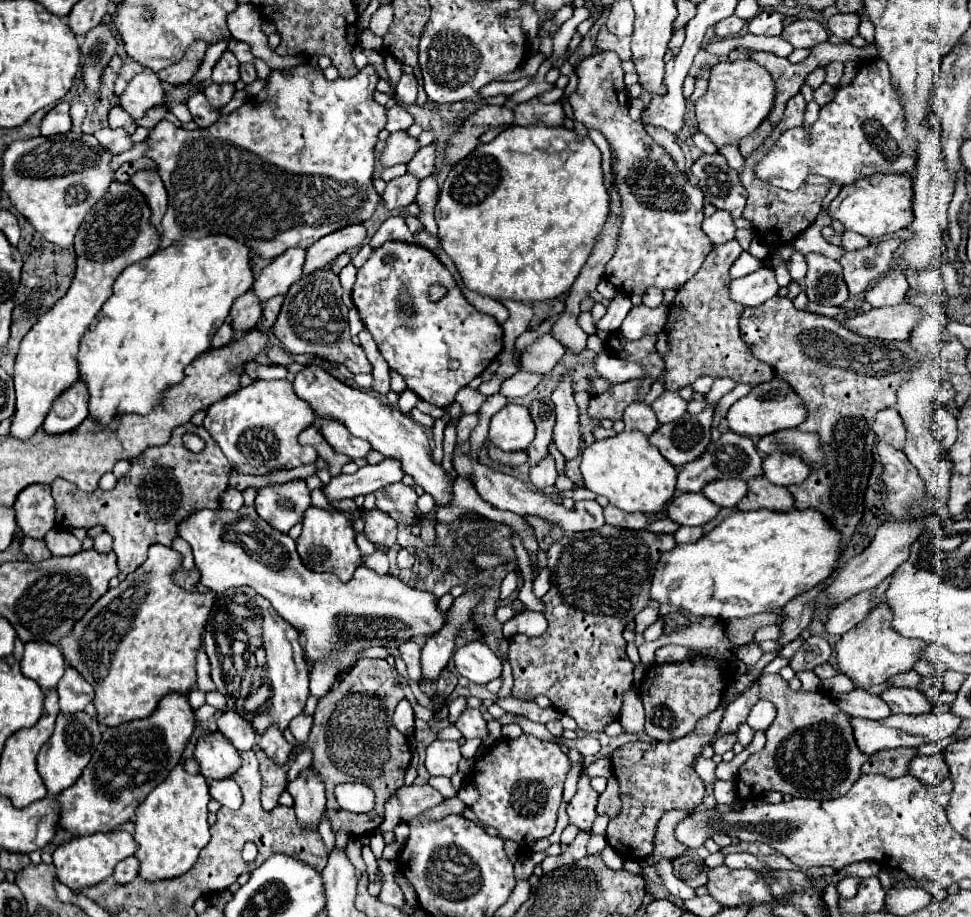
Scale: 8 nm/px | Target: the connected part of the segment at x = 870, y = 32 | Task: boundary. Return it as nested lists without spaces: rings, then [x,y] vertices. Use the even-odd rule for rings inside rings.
[[[866,14],[861,16],[860,36],[864,36],[866,42],[874,42],[874,24],[872,24],[872,20]]]

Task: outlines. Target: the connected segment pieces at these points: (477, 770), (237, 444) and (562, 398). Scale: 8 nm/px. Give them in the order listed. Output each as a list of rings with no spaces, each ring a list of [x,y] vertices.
[[[522,734],[514,740],[500,740],[488,748],[484,758],[476,760],[470,772],[470,780],[482,792],[480,800],[470,808],[482,826],[496,828],[502,838],[510,838],[522,850],[528,850],[532,842],[554,832],[568,770],[570,760],[556,742],[542,742],[530,734]]]
[[[254,380],[250,386],[212,404],[206,412],[204,428],[236,472],[268,474],[274,468],[296,468],[318,458],[314,448],[298,444],[298,434],[312,420],[314,410],[292,390],[288,380]]]
[[[562,378],[558,388],[552,392],[552,402],[556,408],[556,426],[554,442],[566,460],[576,458],[580,446],[580,424],[578,424],[578,406],[572,396],[572,382]]]

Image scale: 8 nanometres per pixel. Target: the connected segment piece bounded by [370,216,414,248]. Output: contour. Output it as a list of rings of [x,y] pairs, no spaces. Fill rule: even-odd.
[[[390,216],[386,222],[382,222],[382,226],[378,228],[378,232],[372,236],[370,246],[378,248],[388,240],[402,240],[402,242],[414,242],[412,232],[408,230],[406,222],[402,216]]]

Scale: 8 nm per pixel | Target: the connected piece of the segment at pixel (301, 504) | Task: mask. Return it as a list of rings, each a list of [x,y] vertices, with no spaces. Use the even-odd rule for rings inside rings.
[[[290,480],[286,484],[260,488],[254,500],[258,516],[280,532],[288,532],[294,524],[302,522],[310,504],[312,498],[304,480]]]

